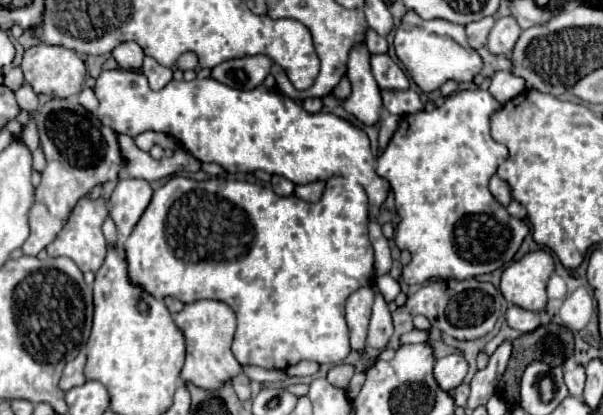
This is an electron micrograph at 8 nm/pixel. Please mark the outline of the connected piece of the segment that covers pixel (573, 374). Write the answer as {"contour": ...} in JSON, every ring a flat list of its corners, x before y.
{"contour":[[576,365,574,369,566,371,564,373,564,381,566,381,570,393,580,397,582,391,584,391,584,383,586,383,586,369,584,369,584,365]]}

